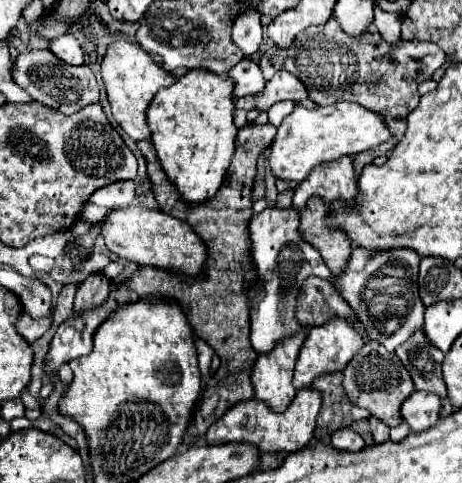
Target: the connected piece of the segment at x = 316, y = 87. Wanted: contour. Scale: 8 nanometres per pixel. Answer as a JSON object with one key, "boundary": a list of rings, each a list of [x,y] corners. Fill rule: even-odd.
{"boundary":[[[330,19],[322,27],[308,27],[306,31],[302,31],[302,35],[298,35],[298,39],[294,39],[294,43],[290,47],[286,47],[286,49],[272,47],[266,53],[262,53],[260,69],[262,69],[262,75],[266,81],[270,81],[278,69],[290,71],[306,85],[310,99],[318,105],[334,105],[338,101],[352,101],[370,111],[384,115],[384,119],[392,131],[392,141],[376,147],[378,153],[384,155],[406,133],[406,117],[420,103],[418,83],[432,77],[434,71],[442,67],[446,53],[438,45],[430,43],[430,75],[428,75],[426,61],[410,55],[408,59],[402,59],[396,63],[392,61],[392,69],[386,69],[384,73],[380,73],[380,77],[378,77],[378,73],[374,73],[364,79],[364,43],[386,43],[386,41],[376,31],[376,25],[370,25],[362,37],[354,39],[354,37],[348,37],[340,29],[336,19]]]}

